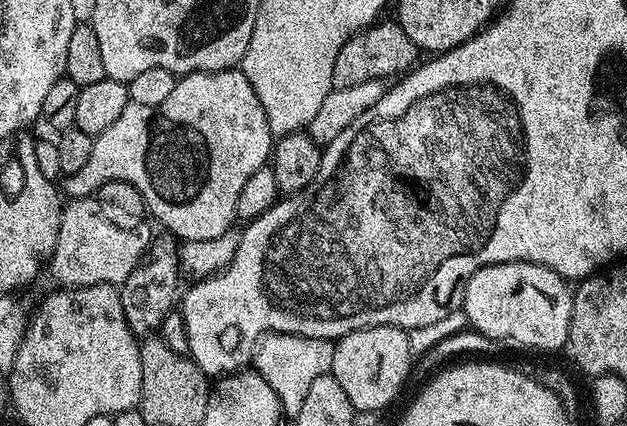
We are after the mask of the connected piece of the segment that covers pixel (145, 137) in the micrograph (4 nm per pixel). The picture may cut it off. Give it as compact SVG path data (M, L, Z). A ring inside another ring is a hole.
M239 70L190 72L181 75L177 79L174 91L162 101L162 106L155 108L154 106L138 106L131 102L128 103L122 110L122 114L118 114L118 118L115 119L114 123L111 126L106 126L106 130L102 130L102 134L98 134L93 139L90 158L86 161L86 166L82 166L82 170L78 170L78 174L70 174L63 177L62 192L65 197L73 200L82 200L91 197L106 182L125 180L142 193L145 209L150 213L151 219L153 216L161 224L161 229L167 230L180 242L185 240L202 242L202 238L219 238L219 236L226 234L233 227L232 220L235 221L237 219L238 194L242 192L242 186L246 186L247 180L250 179L250 174L254 174L254 170L265 167L269 163L273 147L274 137L270 126L266 122L266 110L262 110L262 102L258 102L258 94L254 94L254 86L250 86L250 82L244 72Z

